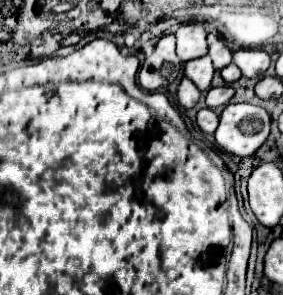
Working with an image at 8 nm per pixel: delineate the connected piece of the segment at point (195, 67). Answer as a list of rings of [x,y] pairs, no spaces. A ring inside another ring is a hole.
[[[202,56],[198,60],[190,60],[184,64],[184,76],[188,76],[202,92],[210,88],[212,76],[214,76],[214,66],[208,56]]]

